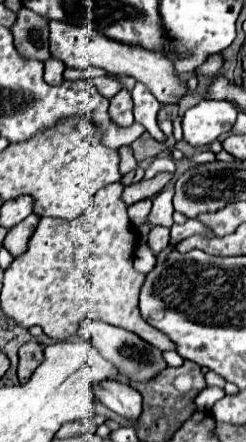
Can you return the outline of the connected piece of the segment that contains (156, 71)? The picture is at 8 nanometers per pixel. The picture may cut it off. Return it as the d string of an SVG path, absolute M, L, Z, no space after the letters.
M50 21L48 27L50 27L50 53L54 59L60 59L66 67L74 67L74 69L102 67L104 71L114 75L130 75L136 81L144 83L160 103L176 103L186 91L186 87L182 87L174 75L174 65L160 53L148 51L138 45L136 47L122 45L118 41L100 35L90 27L80 29L62 21Z

